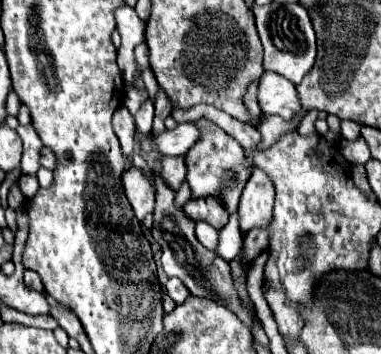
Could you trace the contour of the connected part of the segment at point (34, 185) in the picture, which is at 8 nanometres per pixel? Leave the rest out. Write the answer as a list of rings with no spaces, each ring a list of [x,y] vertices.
[[[21,175],[21,177],[19,177],[19,189],[21,189],[21,193],[23,193],[27,199],[33,197],[33,195],[37,193],[37,189],[39,189],[37,177],[35,177],[35,175]]]

